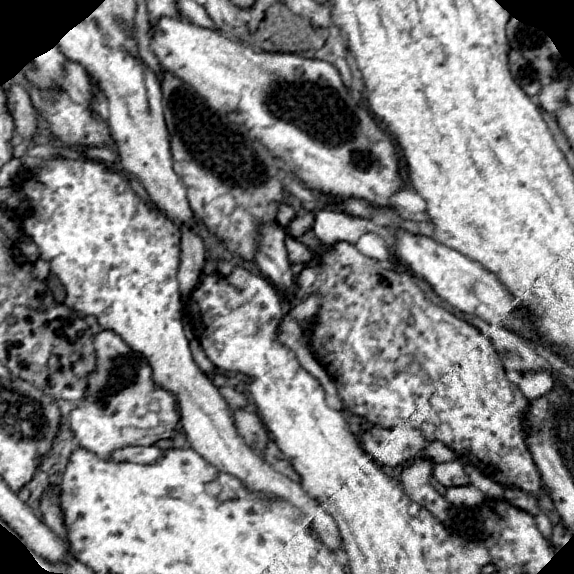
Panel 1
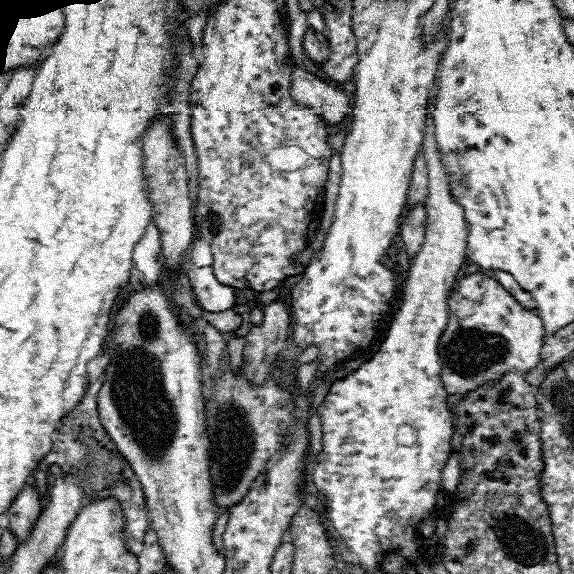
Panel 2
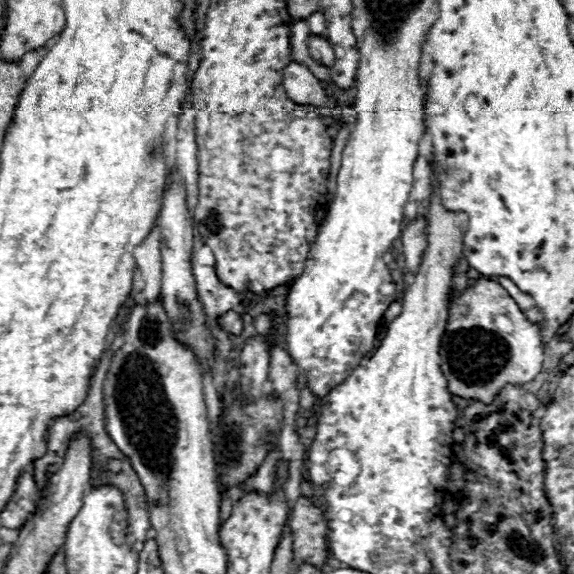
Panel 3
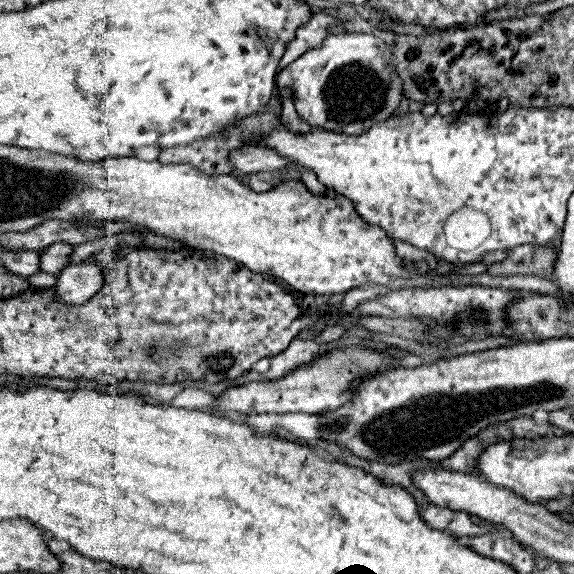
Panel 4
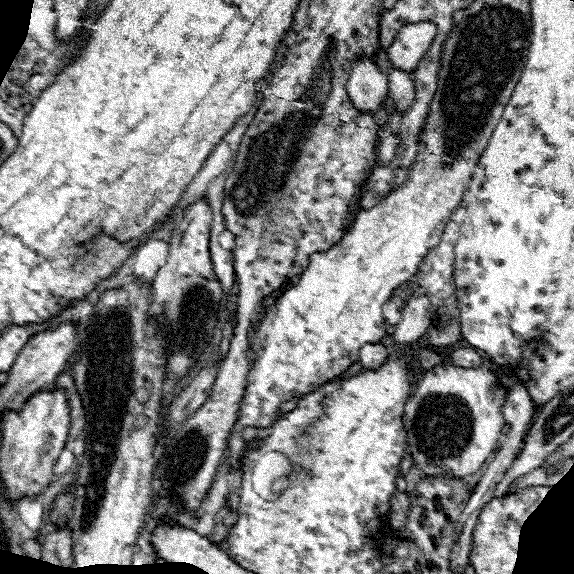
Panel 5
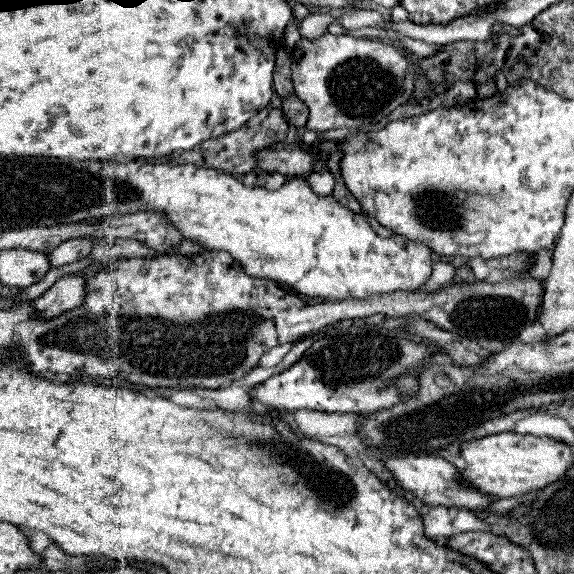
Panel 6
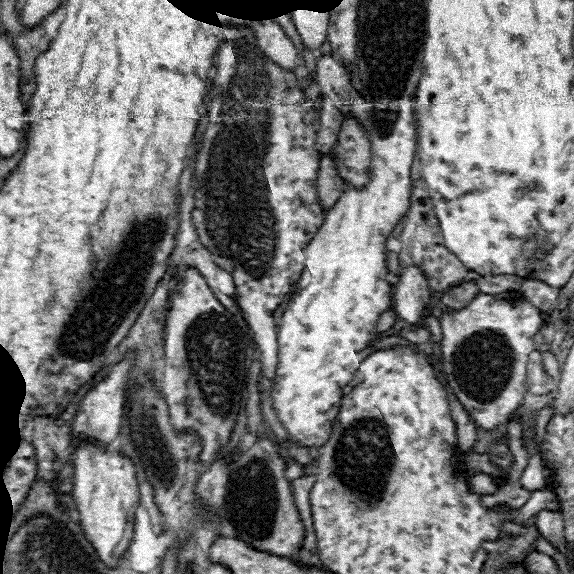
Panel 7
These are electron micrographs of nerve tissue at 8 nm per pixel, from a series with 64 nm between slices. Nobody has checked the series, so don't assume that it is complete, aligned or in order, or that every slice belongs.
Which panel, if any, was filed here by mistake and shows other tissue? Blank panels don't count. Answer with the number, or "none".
none

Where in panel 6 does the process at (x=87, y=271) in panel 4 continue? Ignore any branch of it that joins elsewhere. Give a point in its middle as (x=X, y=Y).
(x=70, y=290)

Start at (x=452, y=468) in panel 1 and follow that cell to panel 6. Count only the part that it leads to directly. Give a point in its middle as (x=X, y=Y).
(x=74, y=248)

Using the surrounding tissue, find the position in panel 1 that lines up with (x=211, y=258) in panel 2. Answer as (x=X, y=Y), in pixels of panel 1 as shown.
(x=360, y=252)

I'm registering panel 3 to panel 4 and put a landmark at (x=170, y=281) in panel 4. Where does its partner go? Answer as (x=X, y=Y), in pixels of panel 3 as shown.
(x=296, y=170)

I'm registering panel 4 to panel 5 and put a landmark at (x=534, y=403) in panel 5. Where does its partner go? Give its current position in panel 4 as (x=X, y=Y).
(x=304, y=14)

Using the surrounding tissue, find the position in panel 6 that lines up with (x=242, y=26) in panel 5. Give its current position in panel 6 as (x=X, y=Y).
(x=62, y=428)

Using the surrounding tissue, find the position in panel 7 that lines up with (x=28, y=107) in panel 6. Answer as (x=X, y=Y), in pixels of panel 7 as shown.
(x=473, y=28)

